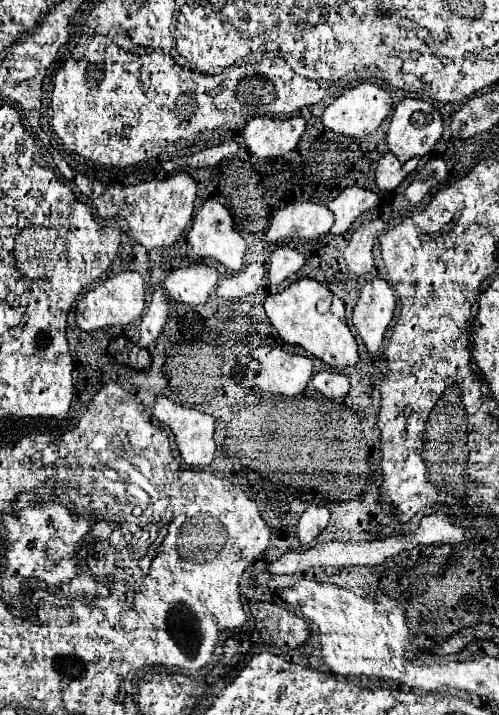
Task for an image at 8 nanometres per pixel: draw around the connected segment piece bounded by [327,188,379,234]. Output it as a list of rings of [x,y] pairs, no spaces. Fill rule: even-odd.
[[[345,188],[335,200],[327,204],[327,208],[333,212],[335,222],[331,226],[331,234],[345,234],[351,224],[369,208],[373,208],[379,202],[379,196],[371,190],[363,188]]]

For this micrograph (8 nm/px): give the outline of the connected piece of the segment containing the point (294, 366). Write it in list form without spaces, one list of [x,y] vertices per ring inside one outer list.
[[[257,346],[251,350],[251,356],[259,360],[259,372],[255,372],[255,388],[271,392],[273,396],[305,396],[307,384],[313,374],[313,362],[301,358],[299,354],[289,354],[277,346]]]

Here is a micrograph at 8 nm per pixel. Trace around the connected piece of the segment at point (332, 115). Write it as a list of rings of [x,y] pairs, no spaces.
[[[365,82],[365,84],[357,84],[355,88],[341,94],[335,102],[331,102],[321,116],[321,122],[327,130],[331,130],[335,134],[347,136],[351,132],[351,138],[363,138],[363,136],[375,132],[377,126],[389,116],[391,110],[393,110],[393,100],[391,100],[389,92],[377,88],[375,84]]]

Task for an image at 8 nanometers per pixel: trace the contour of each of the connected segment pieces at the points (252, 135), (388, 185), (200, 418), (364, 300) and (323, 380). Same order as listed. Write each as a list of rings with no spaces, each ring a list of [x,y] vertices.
[[[301,116],[289,120],[253,118],[243,130],[243,138],[255,156],[273,158],[291,152],[297,146],[303,130],[305,120]]]
[[[387,152],[377,166],[375,172],[375,184],[381,192],[393,192],[415,168],[417,168],[419,160],[411,158],[411,162],[399,162],[395,160],[395,156],[391,156],[391,152]]]
[[[157,396],[155,406],[153,406],[153,414],[161,424],[169,426],[171,432],[175,434],[179,454],[181,454],[181,458],[187,466],[211,464],[211,460],[215,456],[215,450],[217,450],[217,444],[215,444],[215,418],[211,414],[205,414],[205,412],[199,412],[199,410],[193,410],[193,408],[187,408],[187,406],[179,406],[179,404],[175,404],[173,400],[169,400],[165,396]]]
[[[381,278],[367,282],[353,308],[353,326],[357,328],[369,354],[375,354],[383,342],[385,330],[393,318],[395,298],[389,284]]]
[[[317,372],[315,376],[317,376],[317,388],[321,388],[327,398],[341,398],[349,392],[349,380],[343,374]]]

